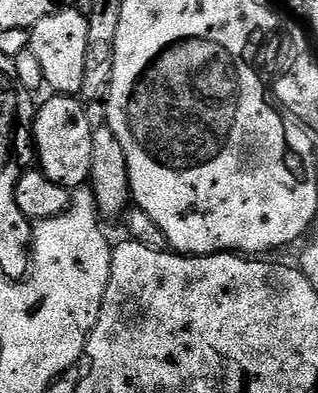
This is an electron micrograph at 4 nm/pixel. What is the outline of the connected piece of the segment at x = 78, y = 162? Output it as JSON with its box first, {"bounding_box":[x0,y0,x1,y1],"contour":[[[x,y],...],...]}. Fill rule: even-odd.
{"bounding_box":[33,94,93,188],"contour":[[[51,94],[48,97],[40,108],[38,105],[33,116],[33,148],[39,151],[38,167],[62,188],[82,188],[91,179],[93,123],[82,108],[84,105],[74,95]]]}

